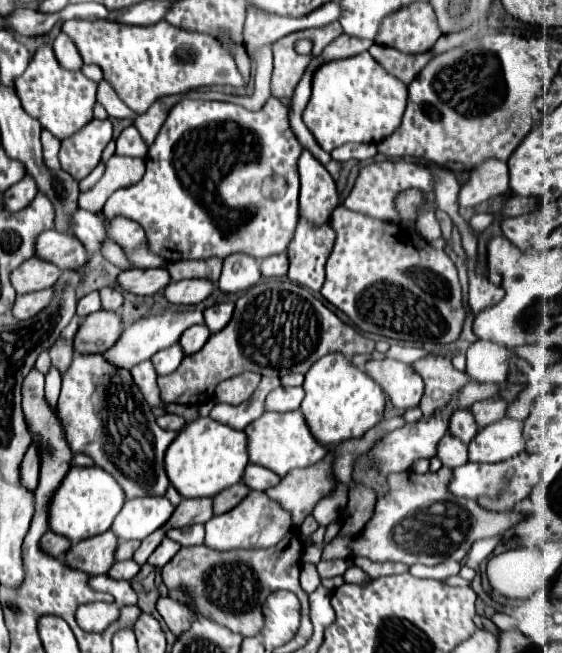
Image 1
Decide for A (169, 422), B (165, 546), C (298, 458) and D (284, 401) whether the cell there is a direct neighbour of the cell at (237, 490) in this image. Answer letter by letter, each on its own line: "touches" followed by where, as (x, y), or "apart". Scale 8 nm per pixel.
A: apart
B: apart
C: apart
D: apart

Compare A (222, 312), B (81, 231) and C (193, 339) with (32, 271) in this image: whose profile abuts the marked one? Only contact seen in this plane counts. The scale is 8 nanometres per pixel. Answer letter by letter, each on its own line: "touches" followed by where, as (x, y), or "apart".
A: apart
B: apart
C: apart

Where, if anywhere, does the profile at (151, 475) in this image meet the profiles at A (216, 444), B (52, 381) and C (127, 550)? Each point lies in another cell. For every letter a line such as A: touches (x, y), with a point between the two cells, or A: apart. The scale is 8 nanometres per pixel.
A: touches (164, 459)
B: touches (59, 392)
C: apart

